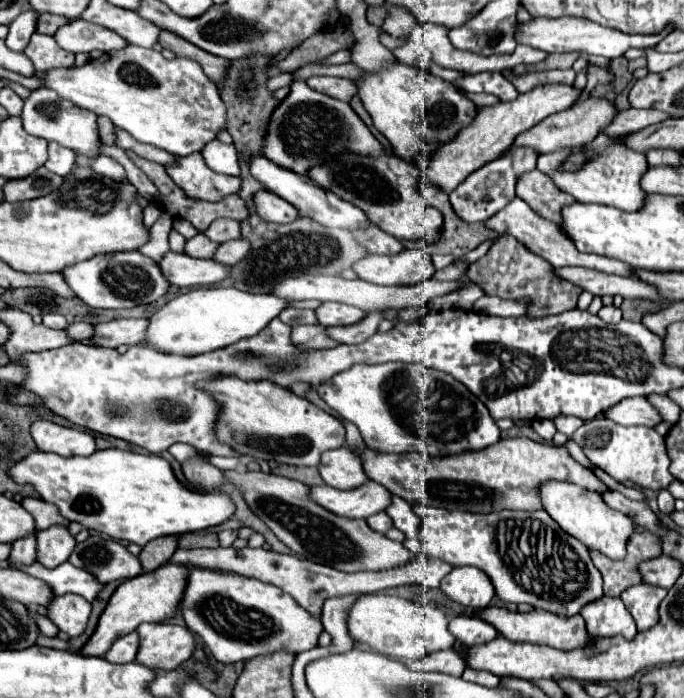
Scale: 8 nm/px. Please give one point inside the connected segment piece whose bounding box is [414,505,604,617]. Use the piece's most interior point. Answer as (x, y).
(528, 558)

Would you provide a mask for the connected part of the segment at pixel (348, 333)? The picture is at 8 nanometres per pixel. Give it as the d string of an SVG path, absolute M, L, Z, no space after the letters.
M380 311L368 313L360 323L350 327L326 327L328 337L332 337L338 343L362 343L368 337L372 337L378 329L378 323L382 321Z

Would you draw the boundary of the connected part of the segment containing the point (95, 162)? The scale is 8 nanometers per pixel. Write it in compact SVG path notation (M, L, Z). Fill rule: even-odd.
M78 155L76 165L90 165L96 173L100 171L100 175L112 177L114 181L124 181L124 179L126 179L124 167L122 167L118 161L114 161L112 157L100 155L100 157L96 157L96 159L88 159L88 157L84 157L84 155Z

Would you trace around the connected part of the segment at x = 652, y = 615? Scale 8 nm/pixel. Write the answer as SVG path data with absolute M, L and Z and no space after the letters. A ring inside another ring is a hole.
M648 583L632 585L626 591L622 591L620 599L624 601L626 609L632 613L638 631L644 631L658 621L658 605L666 597L666 589L652 587Z

